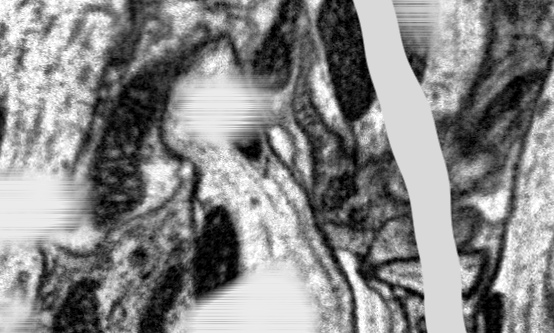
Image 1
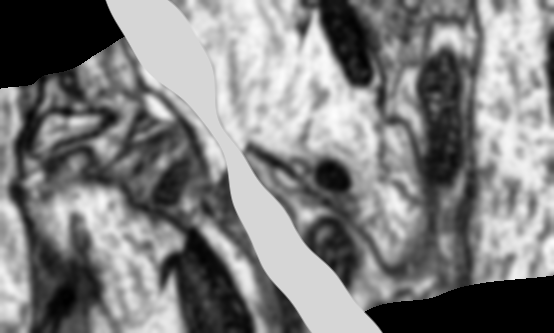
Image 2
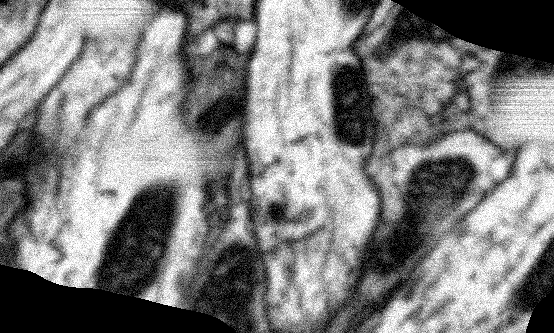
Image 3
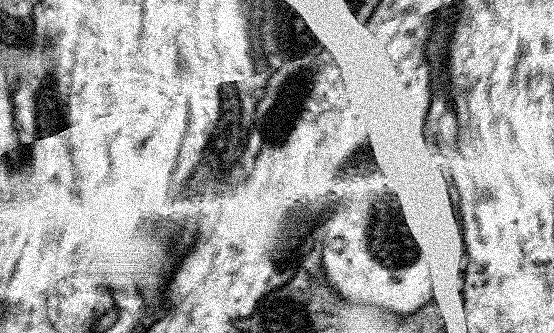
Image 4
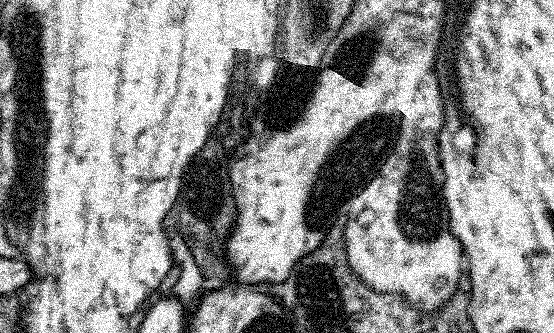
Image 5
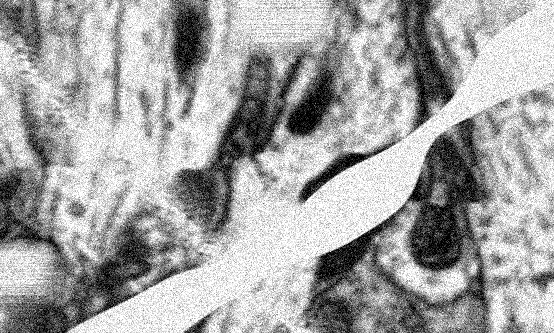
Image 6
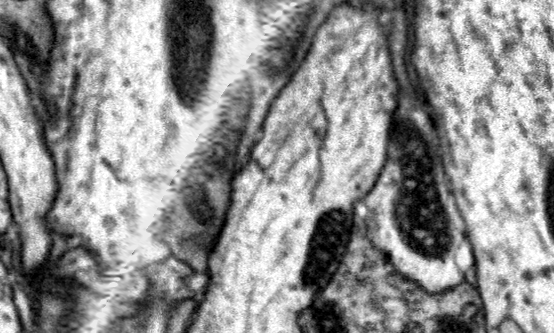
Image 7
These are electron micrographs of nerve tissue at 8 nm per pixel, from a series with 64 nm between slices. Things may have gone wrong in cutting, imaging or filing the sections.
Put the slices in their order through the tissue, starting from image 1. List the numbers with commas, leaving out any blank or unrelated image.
1, 2, 3, 7, 6, 4, 5

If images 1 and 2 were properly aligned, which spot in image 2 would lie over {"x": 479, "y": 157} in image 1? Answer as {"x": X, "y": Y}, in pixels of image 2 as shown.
{"x": 67, "y": 227}

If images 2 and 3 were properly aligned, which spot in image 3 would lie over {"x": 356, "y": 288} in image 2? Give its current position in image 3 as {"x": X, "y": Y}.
{"x": 232, "y": 302}

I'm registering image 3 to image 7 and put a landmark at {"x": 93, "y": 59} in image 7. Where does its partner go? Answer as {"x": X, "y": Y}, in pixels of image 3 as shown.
{"x": 57, "y": 193}

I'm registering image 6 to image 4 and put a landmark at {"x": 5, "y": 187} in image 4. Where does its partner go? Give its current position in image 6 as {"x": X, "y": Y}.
{"x": 40, "y": 153}

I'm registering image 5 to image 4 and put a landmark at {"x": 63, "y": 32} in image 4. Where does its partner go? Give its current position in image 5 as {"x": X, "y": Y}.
{"x": 39, "y": 25}

